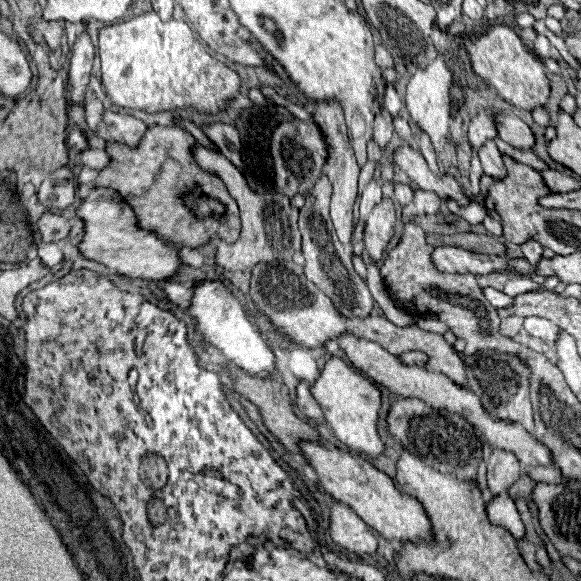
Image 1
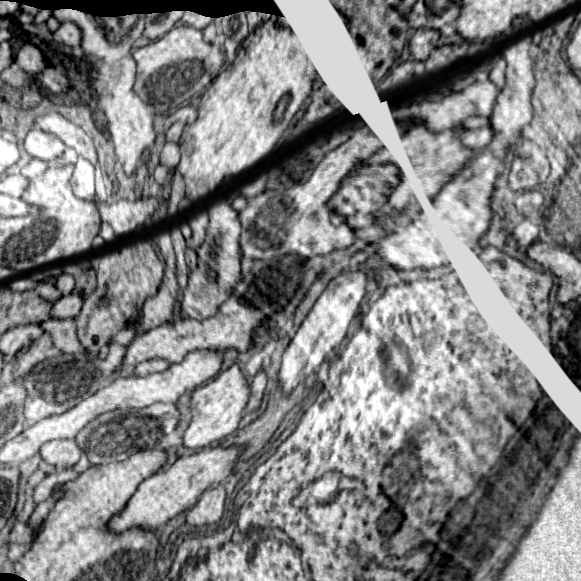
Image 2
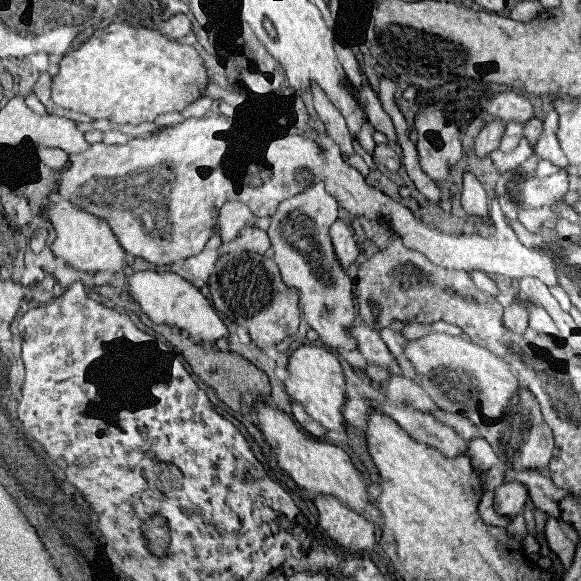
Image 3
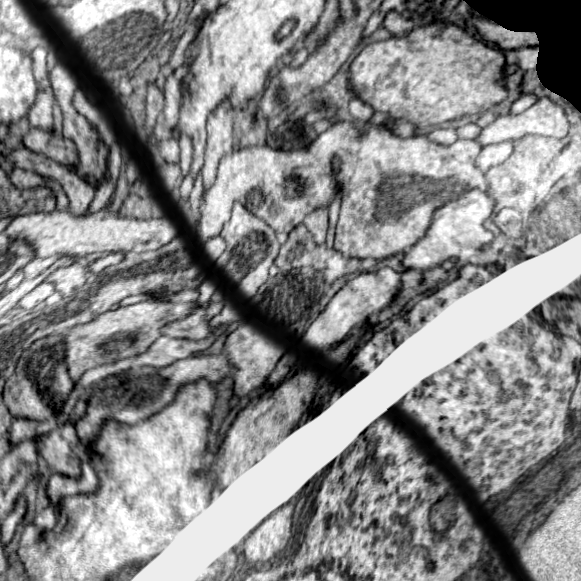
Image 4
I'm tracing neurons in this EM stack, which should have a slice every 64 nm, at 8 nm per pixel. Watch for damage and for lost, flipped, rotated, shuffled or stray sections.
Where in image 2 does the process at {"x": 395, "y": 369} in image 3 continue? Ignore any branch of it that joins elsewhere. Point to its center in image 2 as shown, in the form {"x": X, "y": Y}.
{"x": 142, "y": 369}

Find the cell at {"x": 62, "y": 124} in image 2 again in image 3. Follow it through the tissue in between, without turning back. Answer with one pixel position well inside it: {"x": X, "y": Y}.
{"x": 488, "y": 139}

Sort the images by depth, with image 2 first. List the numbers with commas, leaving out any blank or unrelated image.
2, 1, 4, 3

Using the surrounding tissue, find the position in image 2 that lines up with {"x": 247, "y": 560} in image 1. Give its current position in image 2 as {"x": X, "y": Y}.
{"x": 289, "y": 564}

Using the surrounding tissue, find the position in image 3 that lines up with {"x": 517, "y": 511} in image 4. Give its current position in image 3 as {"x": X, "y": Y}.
{"x": 35, "y": 477}

